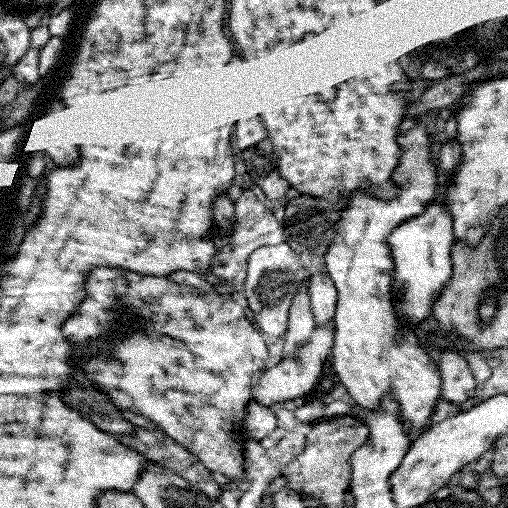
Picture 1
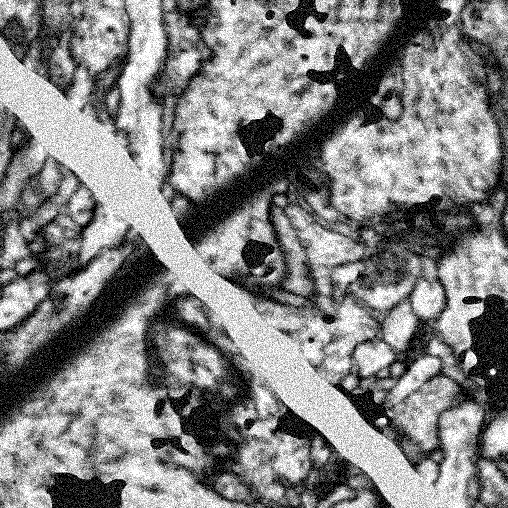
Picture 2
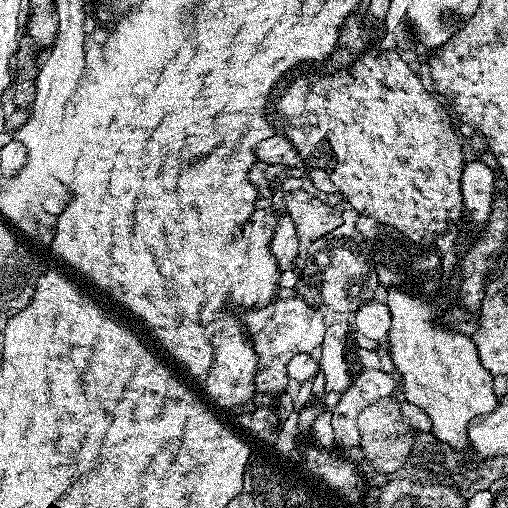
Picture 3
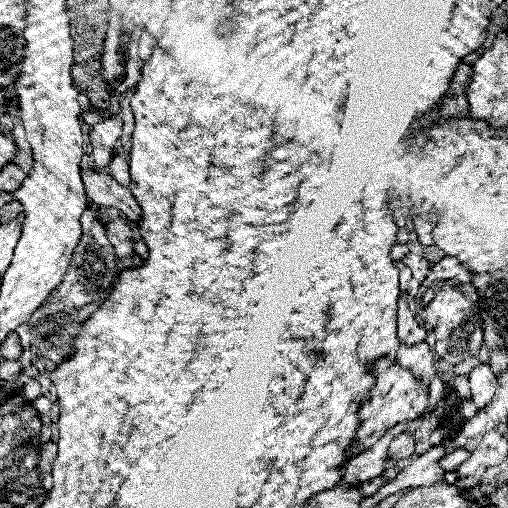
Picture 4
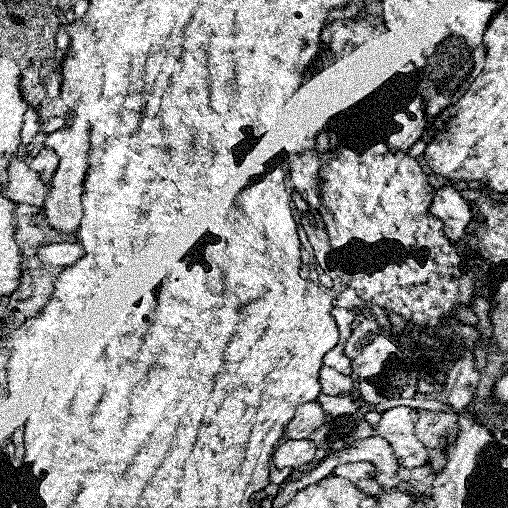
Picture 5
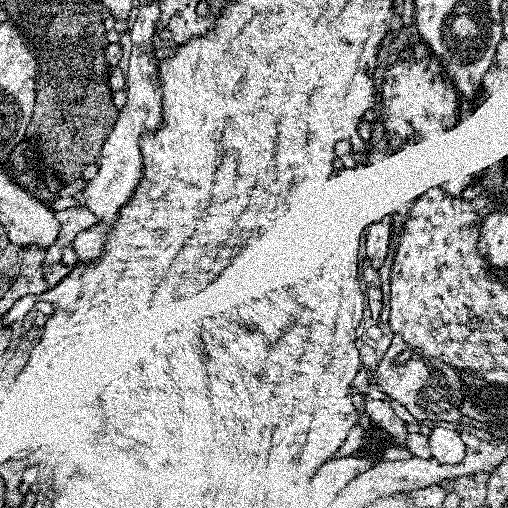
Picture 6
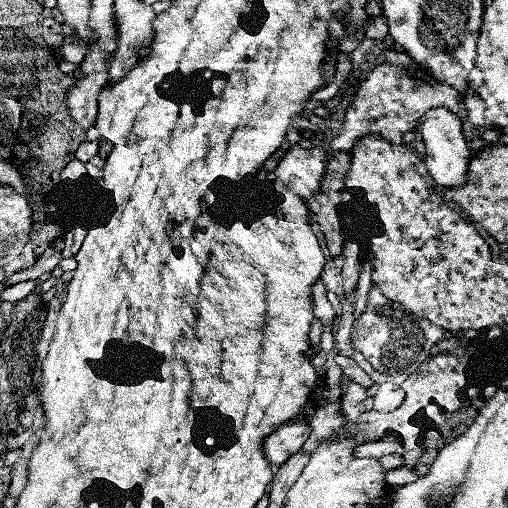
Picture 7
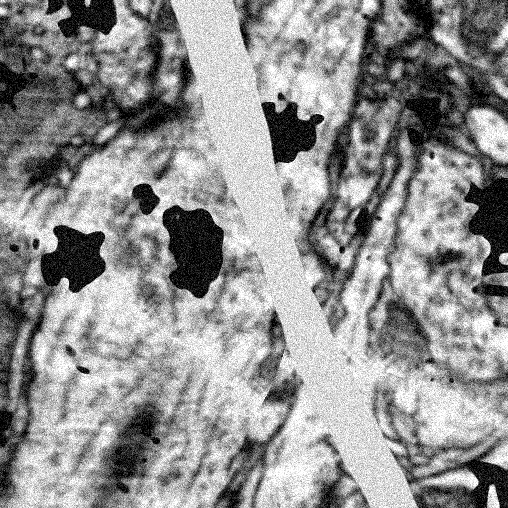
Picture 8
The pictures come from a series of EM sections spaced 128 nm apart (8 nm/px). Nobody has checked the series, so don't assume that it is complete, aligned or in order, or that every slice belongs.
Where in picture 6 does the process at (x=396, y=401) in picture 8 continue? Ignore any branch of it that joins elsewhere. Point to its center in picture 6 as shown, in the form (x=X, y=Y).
(x=449, y=447)

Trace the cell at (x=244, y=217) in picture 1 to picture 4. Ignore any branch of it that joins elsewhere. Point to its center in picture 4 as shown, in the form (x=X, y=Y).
(x=420, y=269)

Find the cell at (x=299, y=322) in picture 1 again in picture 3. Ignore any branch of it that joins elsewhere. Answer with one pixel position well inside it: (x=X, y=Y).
(x=333, y=361)

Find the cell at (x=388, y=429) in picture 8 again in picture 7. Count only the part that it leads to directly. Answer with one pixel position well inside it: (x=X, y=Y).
(x=354, y=397)

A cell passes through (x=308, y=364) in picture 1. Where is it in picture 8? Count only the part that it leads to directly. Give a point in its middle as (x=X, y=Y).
(x=263, y=422)

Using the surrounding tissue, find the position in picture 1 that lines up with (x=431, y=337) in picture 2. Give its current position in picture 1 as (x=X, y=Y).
(x=334, y=370)

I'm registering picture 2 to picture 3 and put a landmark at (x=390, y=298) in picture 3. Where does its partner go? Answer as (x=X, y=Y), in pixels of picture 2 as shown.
(x=450, y=284)

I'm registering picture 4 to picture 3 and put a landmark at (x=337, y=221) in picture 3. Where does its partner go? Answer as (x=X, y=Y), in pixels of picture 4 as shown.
(x=435, y=269)

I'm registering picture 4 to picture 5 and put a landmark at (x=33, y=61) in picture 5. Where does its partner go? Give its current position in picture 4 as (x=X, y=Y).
(x=106, y=89)

